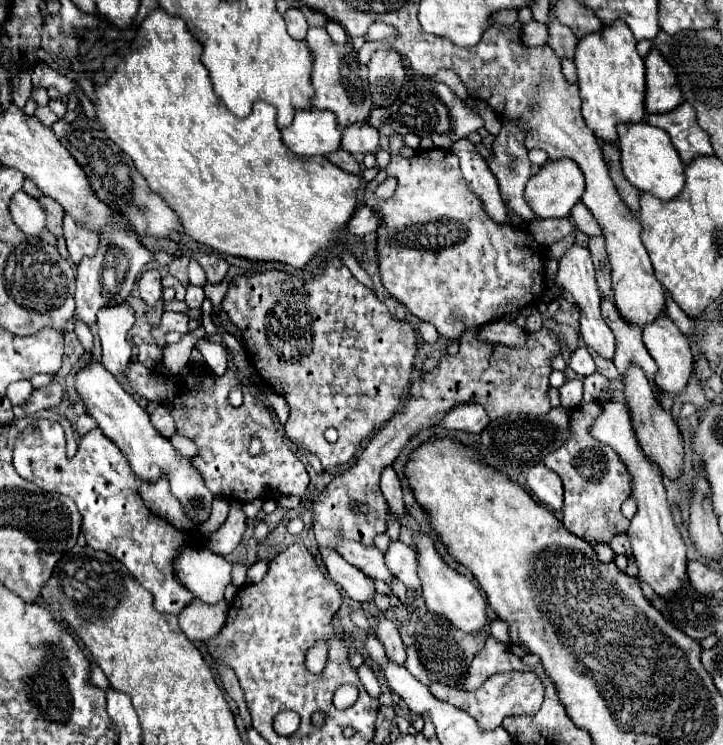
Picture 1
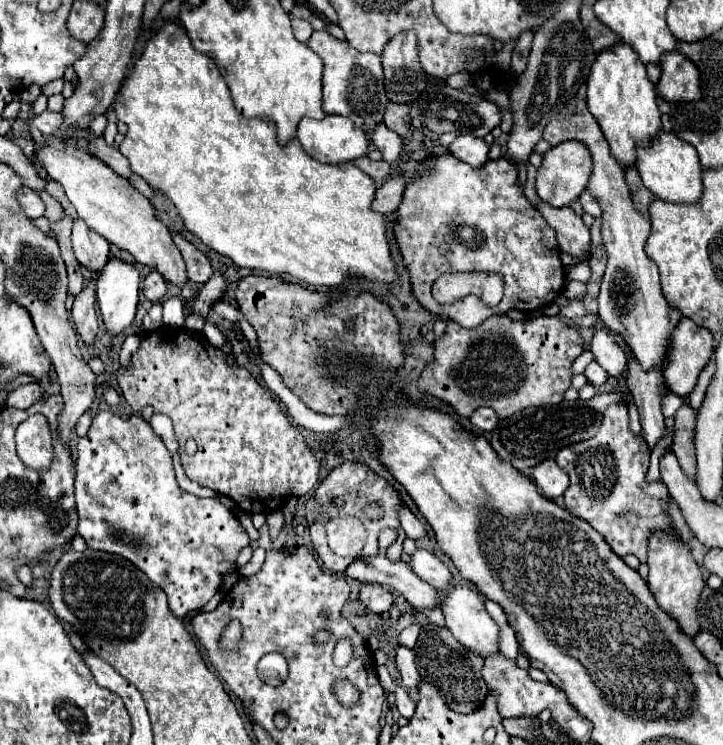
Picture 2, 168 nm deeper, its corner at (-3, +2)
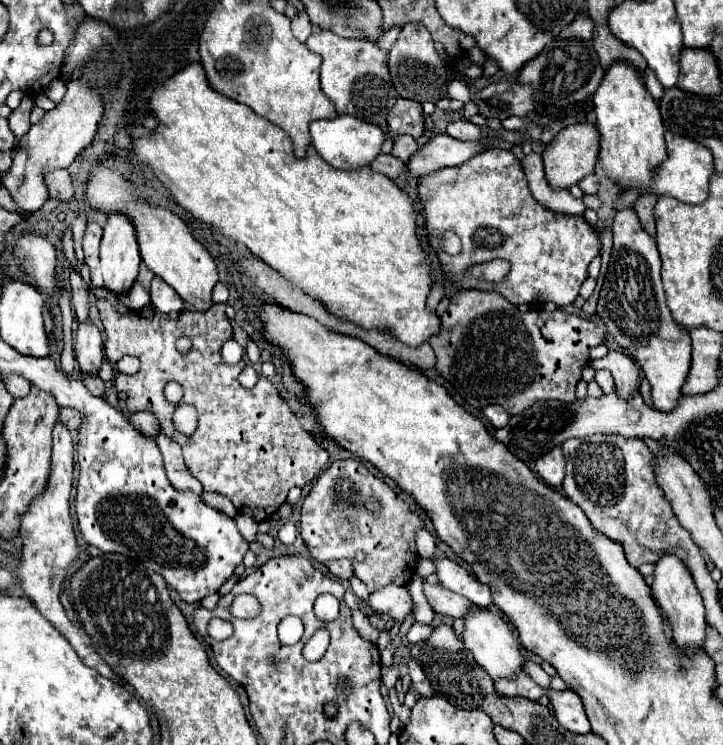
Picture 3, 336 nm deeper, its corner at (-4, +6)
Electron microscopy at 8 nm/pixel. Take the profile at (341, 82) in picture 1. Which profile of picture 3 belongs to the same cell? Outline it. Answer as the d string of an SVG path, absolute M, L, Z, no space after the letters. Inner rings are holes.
M331 32L311 34L307 38L307 48L323 58L321 64L321 90L337 106L339 114L351 114L365 122L383 126L389 110L397 102L397 92L389 78L387 52L375 42L367 40L347 40Z

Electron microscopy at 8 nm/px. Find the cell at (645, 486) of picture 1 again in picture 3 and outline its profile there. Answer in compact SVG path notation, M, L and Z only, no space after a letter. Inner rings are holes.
M665 554L657 564L655 564L655 582L651 586L653 590L653 596L659 604L659 608L665 612L671 628L673 628L673 640L675 644L691 654L695 650L699 650L703 646L703 638L705 638L705 608L703 608L703 598L689 574L689 570L685 568L685 564L671 556L671 554Z

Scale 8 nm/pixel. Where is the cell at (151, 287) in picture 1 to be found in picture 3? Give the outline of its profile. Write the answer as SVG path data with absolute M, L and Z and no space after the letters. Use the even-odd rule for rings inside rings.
M159 276L153 278L151 282L151 304L159 310L159 312L179 312L183 310L183 300L175 294L175 290L171 286L167 286Z

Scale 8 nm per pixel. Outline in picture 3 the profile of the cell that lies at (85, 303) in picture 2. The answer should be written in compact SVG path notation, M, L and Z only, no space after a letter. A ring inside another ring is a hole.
M91 320L79 324L75 338L75 360L83 376L99 374L103 362L103 340L101 332L91 324Z

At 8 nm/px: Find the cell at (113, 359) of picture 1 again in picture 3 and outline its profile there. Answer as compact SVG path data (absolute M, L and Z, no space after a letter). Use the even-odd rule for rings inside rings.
M111 214L103 228L101 270L109 292L121 294L133 286L139 274L139 244L133 222L125 214Z

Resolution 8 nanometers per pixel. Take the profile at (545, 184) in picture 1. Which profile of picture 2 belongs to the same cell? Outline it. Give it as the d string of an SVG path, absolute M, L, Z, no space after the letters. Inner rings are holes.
M562 142L550 148L548 154L544 156L536 176L536 192L540 200L546 202L548 206L564 208L564 206L570 206L586 190L590 174L592 174L592 158L588 148L582 146L580 142Z

